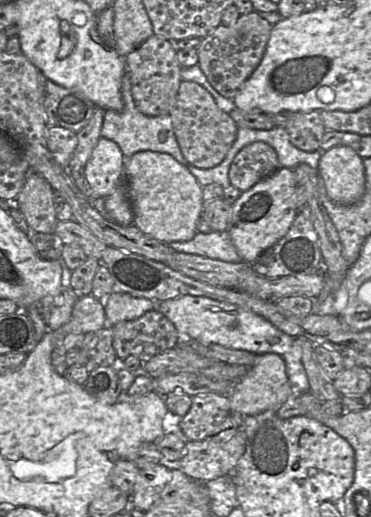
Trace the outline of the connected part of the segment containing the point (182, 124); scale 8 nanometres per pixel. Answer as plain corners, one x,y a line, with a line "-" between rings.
181,81
169,116
183,156
197,168
210,169
219,165
237,137
236,122
229,114
223,112
212,95
196,82

